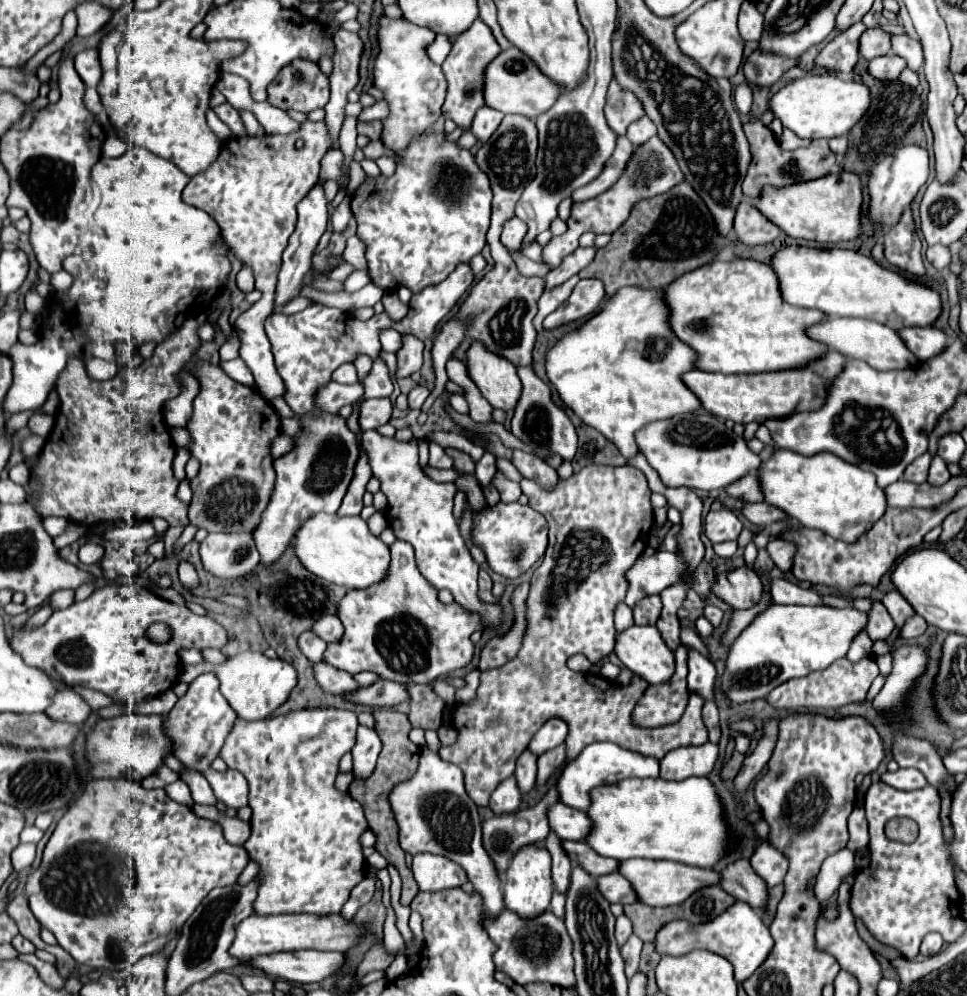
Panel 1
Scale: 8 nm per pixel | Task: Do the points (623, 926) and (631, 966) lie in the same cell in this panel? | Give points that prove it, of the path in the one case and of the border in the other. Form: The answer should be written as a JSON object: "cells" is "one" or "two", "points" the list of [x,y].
{"cells":"two","points":[[620,948],[624,946],[624,943],[626,943],[626,941],[628,941],[628,939],[633,934]]}

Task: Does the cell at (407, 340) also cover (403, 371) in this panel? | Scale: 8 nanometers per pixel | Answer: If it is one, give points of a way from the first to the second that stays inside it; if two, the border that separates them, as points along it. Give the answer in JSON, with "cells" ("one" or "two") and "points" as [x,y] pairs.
{"cells":"one","points":[[410,365]]}

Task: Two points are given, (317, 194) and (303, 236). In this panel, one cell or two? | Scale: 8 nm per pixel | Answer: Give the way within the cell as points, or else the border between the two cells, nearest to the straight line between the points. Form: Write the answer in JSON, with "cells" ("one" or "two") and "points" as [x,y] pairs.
{"cells":"one","points":[[317,212]]}

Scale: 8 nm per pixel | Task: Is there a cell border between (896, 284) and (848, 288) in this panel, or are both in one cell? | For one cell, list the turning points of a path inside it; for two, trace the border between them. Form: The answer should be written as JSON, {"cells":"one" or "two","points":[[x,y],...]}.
{"cells":"one","points":[[872,287]]}

